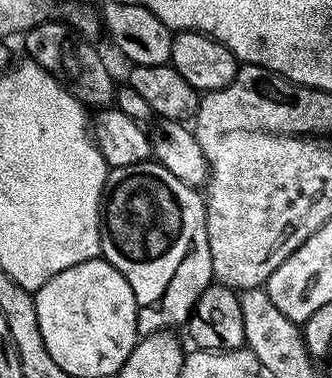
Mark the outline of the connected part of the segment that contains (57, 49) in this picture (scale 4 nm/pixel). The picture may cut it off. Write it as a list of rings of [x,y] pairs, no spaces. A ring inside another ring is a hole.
[[[39,22],[24,32],[24,39],[25,51],[29,54],[26,56],[55,76],[86,108],[104,109],[114,102],[115,82],[104,57],[93,48],[96,46],[92,42],[82,39],[68,23]]]

